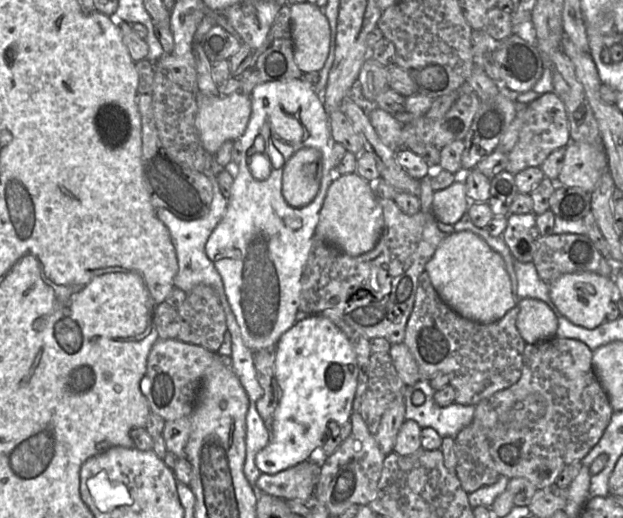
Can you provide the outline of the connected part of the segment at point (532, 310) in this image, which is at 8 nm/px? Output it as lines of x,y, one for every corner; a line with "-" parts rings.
526,298
518,302
517,329
526,344
537,344
556,337
558,319
541,300

